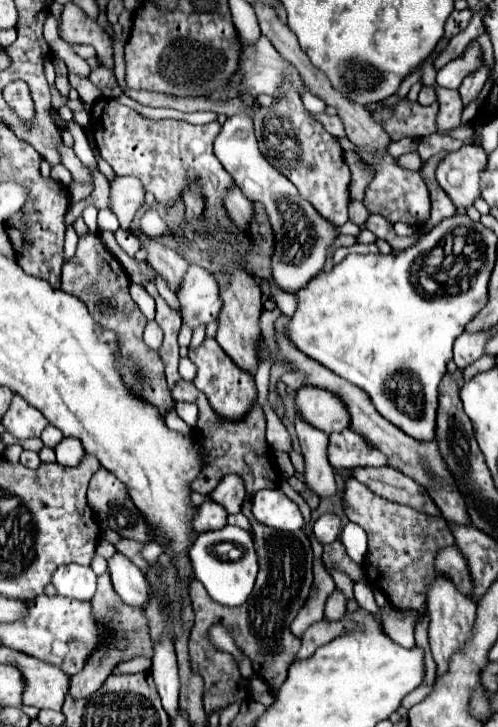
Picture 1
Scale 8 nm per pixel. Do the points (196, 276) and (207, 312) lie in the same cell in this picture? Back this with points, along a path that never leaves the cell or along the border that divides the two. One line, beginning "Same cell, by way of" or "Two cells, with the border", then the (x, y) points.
Same cell, by way of (193, 297)

